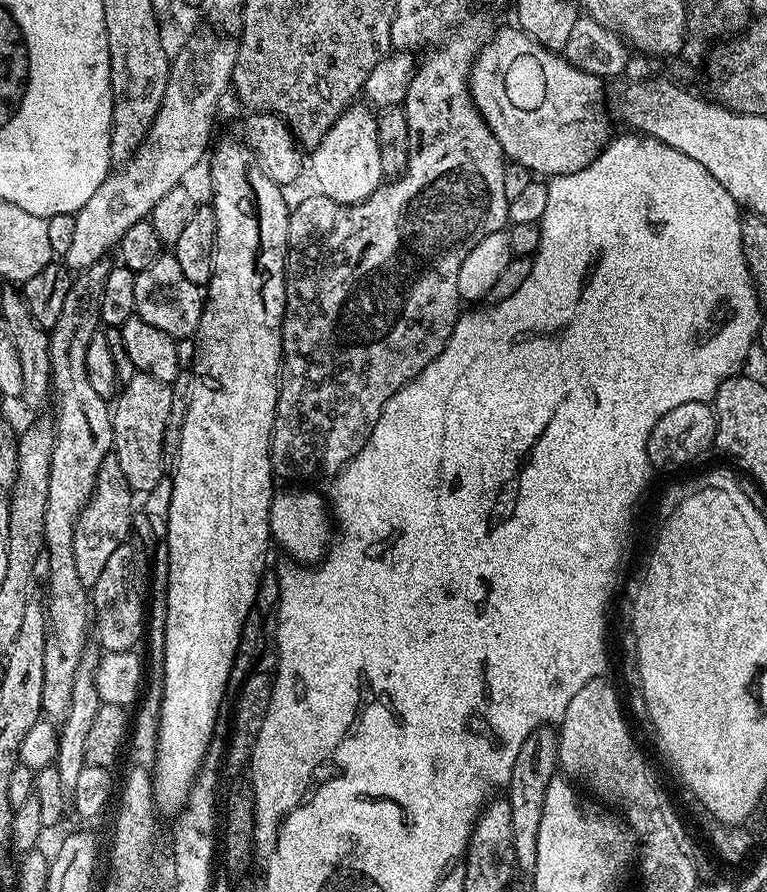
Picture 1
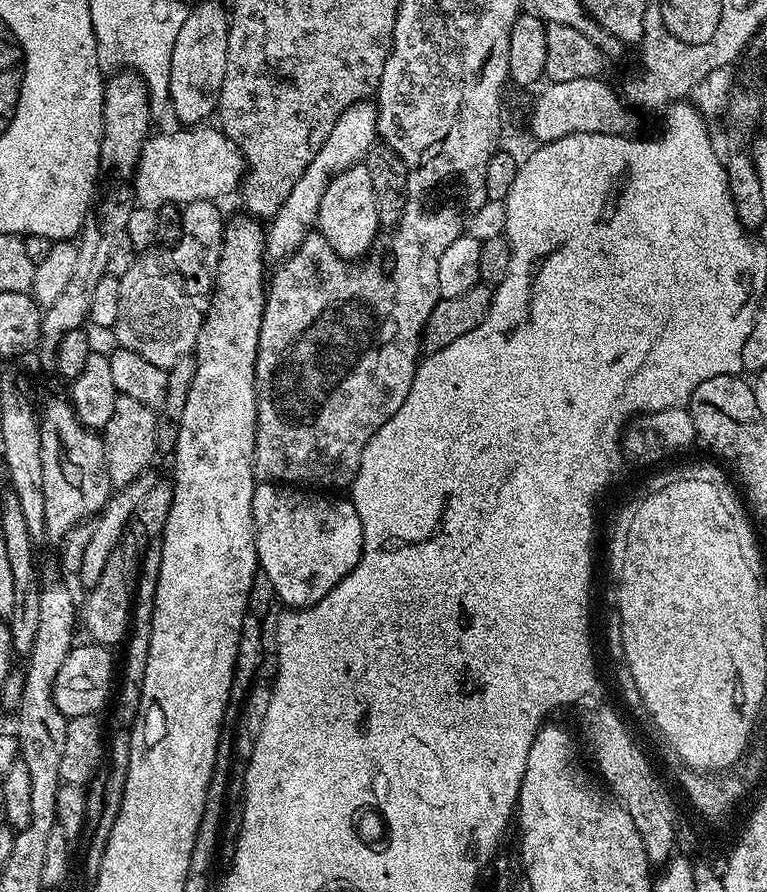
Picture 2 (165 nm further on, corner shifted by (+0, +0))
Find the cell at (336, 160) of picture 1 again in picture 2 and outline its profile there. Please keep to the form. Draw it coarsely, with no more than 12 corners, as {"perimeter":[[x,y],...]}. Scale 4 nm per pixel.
{"perimeter":[[367,166],[341,172],[320,207],[319,235],[356,262],[381,231]]}

